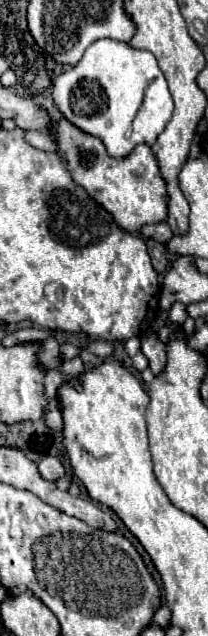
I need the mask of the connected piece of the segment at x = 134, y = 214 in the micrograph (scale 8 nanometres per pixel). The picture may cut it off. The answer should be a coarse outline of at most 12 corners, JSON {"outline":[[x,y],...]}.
{"outline":[[62,116],[50,134],[74,180],[126,232],[168,218],[150,146],[110,158]]}

